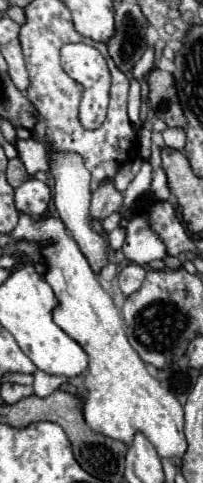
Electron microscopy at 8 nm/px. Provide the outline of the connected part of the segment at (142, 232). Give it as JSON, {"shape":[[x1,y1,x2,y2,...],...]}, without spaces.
{"shape":[[139,211,127,223,127,239,123,245,123,253,129,261,137,265,147,265,153,259,163,259,167,255,167,247,161,237,151,229,147,211]]}

